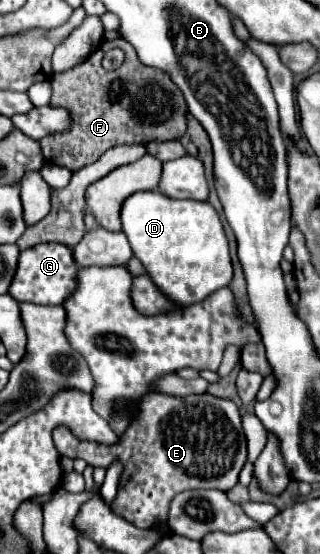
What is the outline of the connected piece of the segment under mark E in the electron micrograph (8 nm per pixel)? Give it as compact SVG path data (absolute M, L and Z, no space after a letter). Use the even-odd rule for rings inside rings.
M210 393L188 397L146 395L140 403L140 413L120 437L120 443L112 447L78 441L66 427L54 429L52 435L60 455L80 457L94 467L108 467L112 459L122 461L124 471L112 501L112 511L134 527L144 529L152 527L154 519L166 521L168 503L178 491L232 489L246 463L246 437L240 423L240 409L232 401Z

